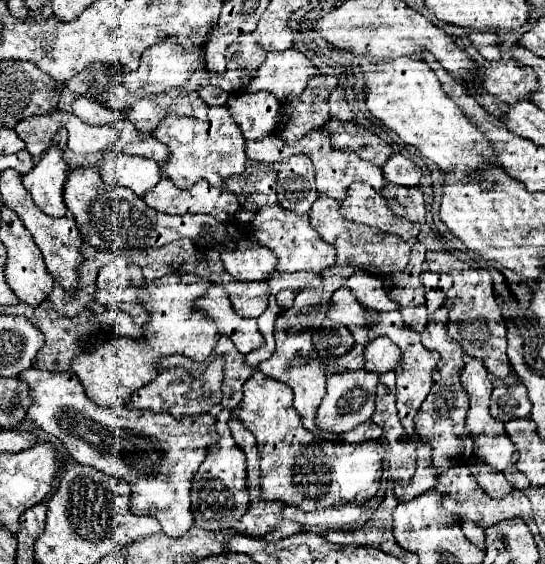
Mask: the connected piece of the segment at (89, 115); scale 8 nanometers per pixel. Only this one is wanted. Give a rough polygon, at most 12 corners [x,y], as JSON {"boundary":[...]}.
{"boundary":[[78,97],[72,111],[88,125],[106,125],[124,119],[90,97]]}

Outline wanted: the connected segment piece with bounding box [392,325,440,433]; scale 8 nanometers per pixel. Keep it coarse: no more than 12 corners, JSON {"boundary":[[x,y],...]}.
{"boundary":[[402,325],[392,339],[396,371],[396,407],[406,433],[432,387],[440,359],[420,333]]}

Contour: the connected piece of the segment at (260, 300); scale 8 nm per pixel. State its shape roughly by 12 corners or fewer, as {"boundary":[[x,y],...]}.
{"boundary":[[268,283],[224,285],[242,317],[260,317],[268,307]]}

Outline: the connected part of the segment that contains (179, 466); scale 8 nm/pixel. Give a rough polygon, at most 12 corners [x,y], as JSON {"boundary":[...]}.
{"boundary":[[30,367],[28,419],[124,479],[134,515],[192,527],[214,415],[102,407]]}

